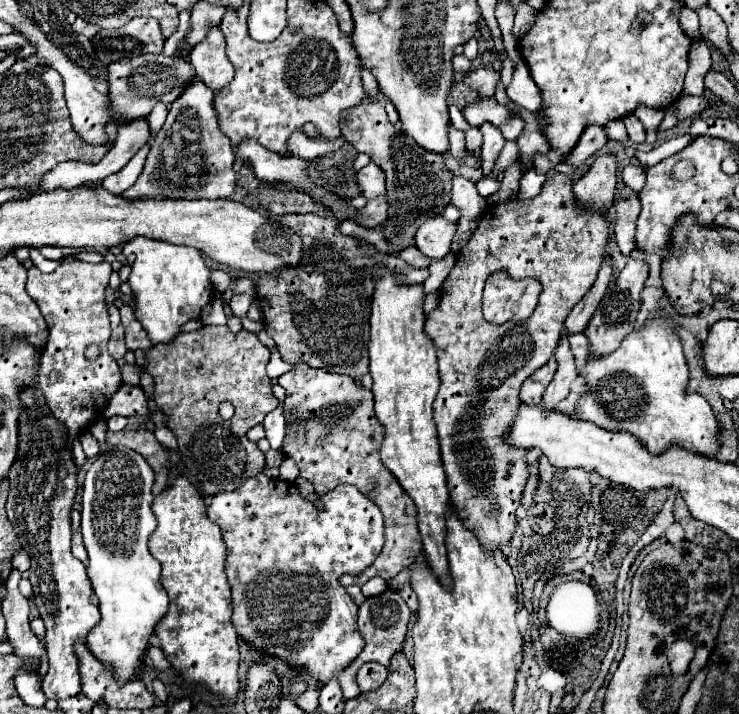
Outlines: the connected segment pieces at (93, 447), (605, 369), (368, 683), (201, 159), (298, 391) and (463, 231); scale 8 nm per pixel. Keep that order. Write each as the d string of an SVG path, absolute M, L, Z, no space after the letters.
M84 431L84 433L80 435L80 441L82 441L82 447L84 447L86 457L96 457L96 455L100 453L100 445L98 445L98 441L96 441L88 431Z
M658 309L658 317L652 323L646 323L640 331L632 331L622 341L610 357L600 357L594 363L588 361L588 337L584 333L570 337L570 349L576 357L578 371L584 373L588 387L592 389L592 399L584 399L584 413L578 413L578 419L592 421L608 431L630 431L640 441L646 443L650 453L664 453L670 445L686 443L700 455L714 455L720 447L718 431L720 425L712 413L708 401L700 395L686 395L688 385L688 365L684 361L680 337L668 325L668 317Z
M366 663L364 667L360 667L358 675L356 675L356 681L360 685L360 691L366 693L366 691L374 691L378 689L388 677L388 669L384 665L376 665L376 663Z
M194 79L184 95L172 103L166 123L152 139L152 149L138 181L128 189L128 199L220 199L234 193L236 157L232 143L218 127L212 95L200 79Z
M298 363L294 371L284 373L278 383L286 389L286 403L284 409L290 413L302 413L306 417L306 427L308 433L300 433L294 439L290 435L286 435L284 439L284 453L288 457L292 457L298 467L300 467L300 475L308 481L314 483L314 489L318 495L324 495L328 491L332 491L334 487L338 487L340 483L348 483L360 489L360 493L364 493L370 501L374 501L382 515L384 515L384 547L382 553L376 557L376 561L366 567L360 575L342 575L340 583L344 587L348 585L364 585L366 581L370 581L372 577L382 577L386 581L390 581L396 573L400 573L402 569L406 569L420 553L422 553L422 541L420 541L420 533L418 533L418 523L416 523L416 507L412 503L412 499L408 499L408 495L404 493L404 489L400 487L398 479L382 465L380 461L380 443L384 439L384 427L380 425L380 421L374 415L374 397L368 389L364 389L362 385L356 385L348 375L336 375L336 373L328 373L324 369L312 369L304 363Z
M454 177L450 203L460 211L454 245L464 247L466 241L472 237L474 229L478 227L478 221L486 209L486 199L478 195L472 181L464 181L464 177Z

